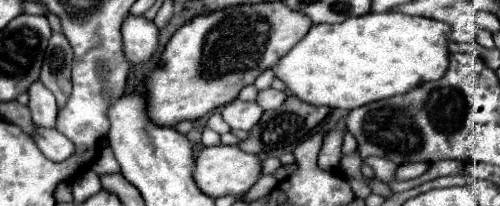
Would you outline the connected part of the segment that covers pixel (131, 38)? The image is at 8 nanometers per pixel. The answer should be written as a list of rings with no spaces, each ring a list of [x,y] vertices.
[[[128,16],[122,24],[122,50],[132,64],[148,62],[158,48],[158,28],[142,16]]]

